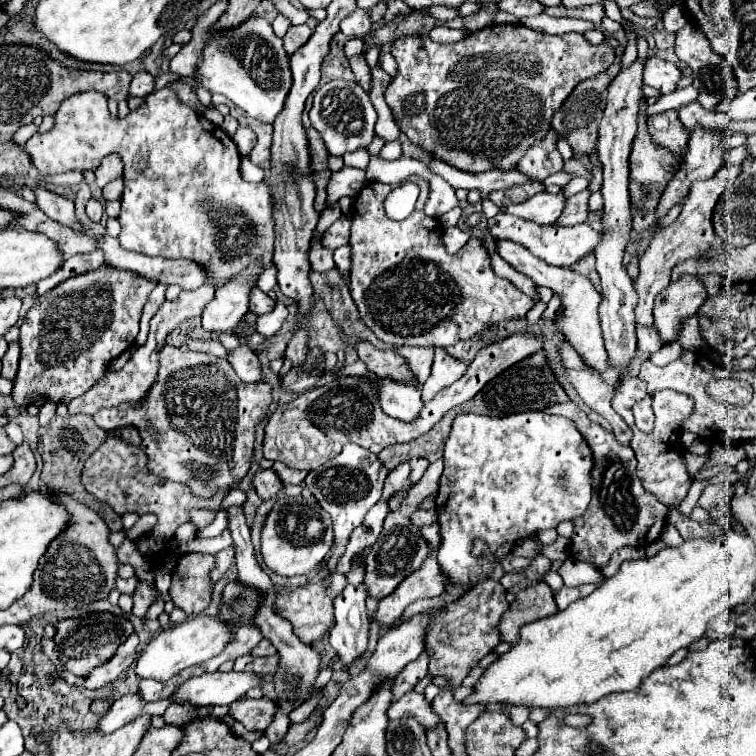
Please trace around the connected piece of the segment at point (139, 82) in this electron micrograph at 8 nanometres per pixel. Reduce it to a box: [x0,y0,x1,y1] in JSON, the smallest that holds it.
[130,71,155,95]

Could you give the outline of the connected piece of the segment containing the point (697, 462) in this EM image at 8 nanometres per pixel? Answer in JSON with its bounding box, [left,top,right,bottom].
[682,451,709,481]

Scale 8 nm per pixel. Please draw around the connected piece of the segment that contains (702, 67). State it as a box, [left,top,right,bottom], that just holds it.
[674,23,738,111]

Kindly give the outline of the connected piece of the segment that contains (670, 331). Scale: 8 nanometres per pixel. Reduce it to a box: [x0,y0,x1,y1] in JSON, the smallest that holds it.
[654,277,706,345]

